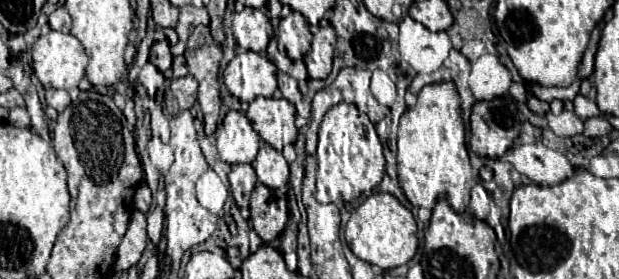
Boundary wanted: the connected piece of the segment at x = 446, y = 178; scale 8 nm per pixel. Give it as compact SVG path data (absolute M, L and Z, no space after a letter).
M451 81L425 85L417 95L417 105L401 115L397 167L401 187L415 207L433 209L441 197L447 197L449 205L453 205L457 213L467 209L469 191L475 177L465 147L461 97Z

